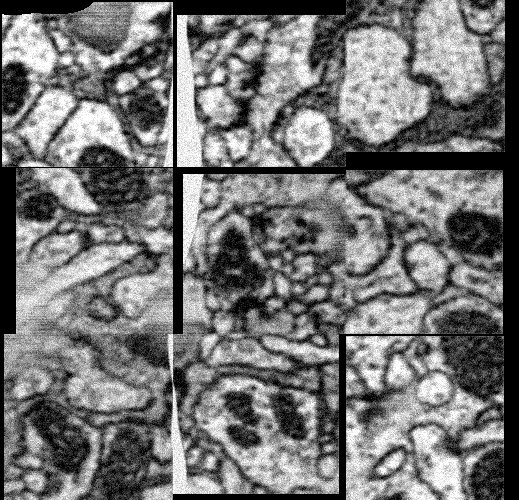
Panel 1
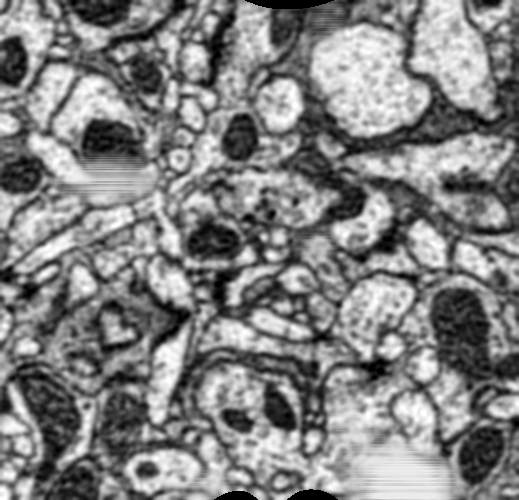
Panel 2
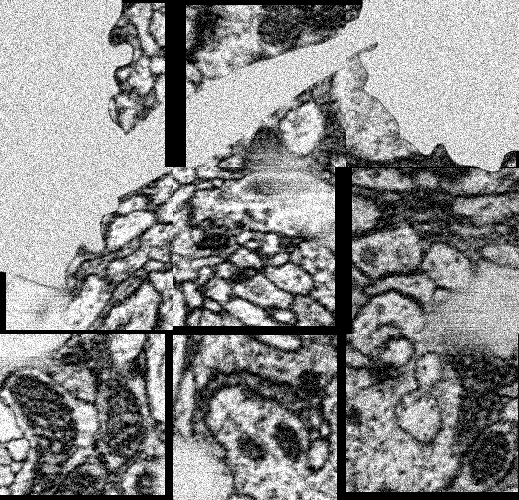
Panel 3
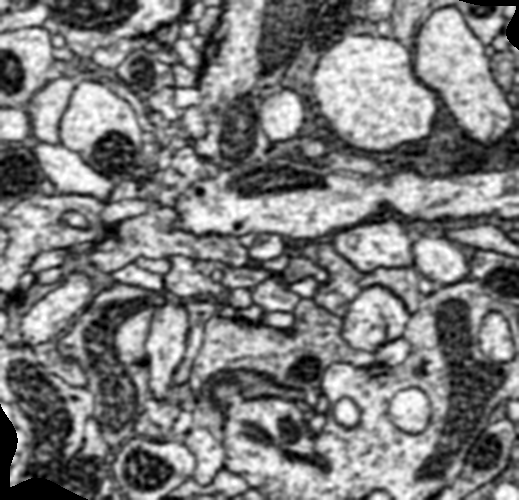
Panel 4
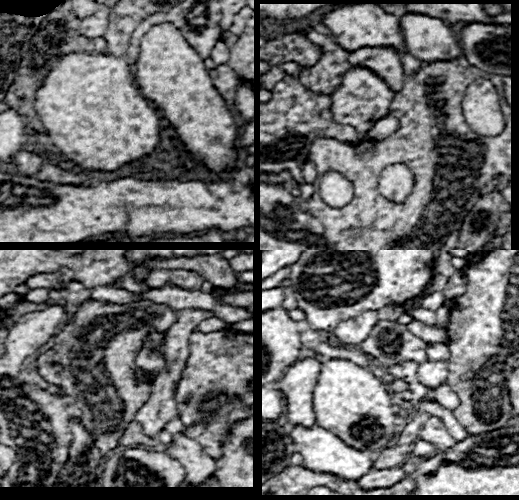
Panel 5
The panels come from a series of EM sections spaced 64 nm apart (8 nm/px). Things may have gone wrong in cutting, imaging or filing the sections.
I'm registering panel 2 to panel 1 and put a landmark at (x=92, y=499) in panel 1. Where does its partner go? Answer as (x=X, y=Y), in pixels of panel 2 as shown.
(x=85, y=468)

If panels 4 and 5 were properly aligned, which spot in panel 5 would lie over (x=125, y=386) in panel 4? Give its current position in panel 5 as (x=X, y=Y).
(x=114, y=401)

